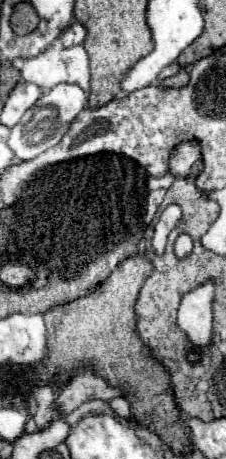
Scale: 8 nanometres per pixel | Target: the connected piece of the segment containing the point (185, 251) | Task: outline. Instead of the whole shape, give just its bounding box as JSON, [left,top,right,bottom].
[175,237,193,257]

